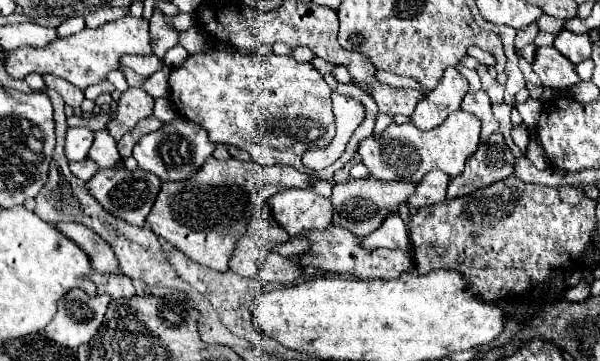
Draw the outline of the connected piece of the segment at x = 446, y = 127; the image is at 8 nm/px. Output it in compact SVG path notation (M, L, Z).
M458 110L446 118L446 122L430 132L418 130L414 124L390 124L380 136L372 134L360 142L358 154L378 180L404 180L418 184L426 172L442 170L444 174L458 176L464 170L464 162L476 152L480 142L480 120L474 114Z

